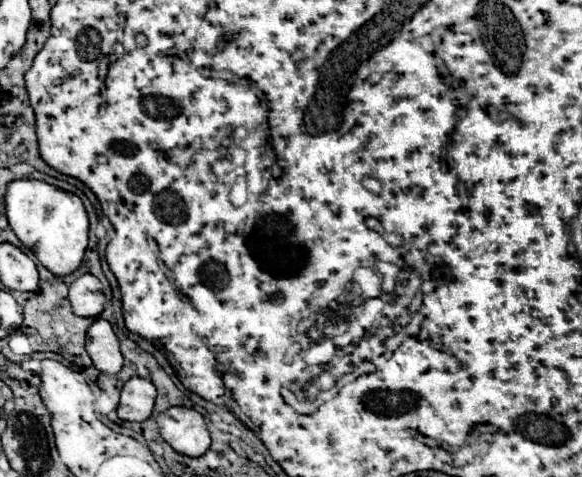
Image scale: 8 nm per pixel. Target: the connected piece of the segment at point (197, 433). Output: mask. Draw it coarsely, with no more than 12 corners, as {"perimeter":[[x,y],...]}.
{"perimeter":[[185,406],[157,416],[167,444],[183,456],[209,450],[205,418]]}

